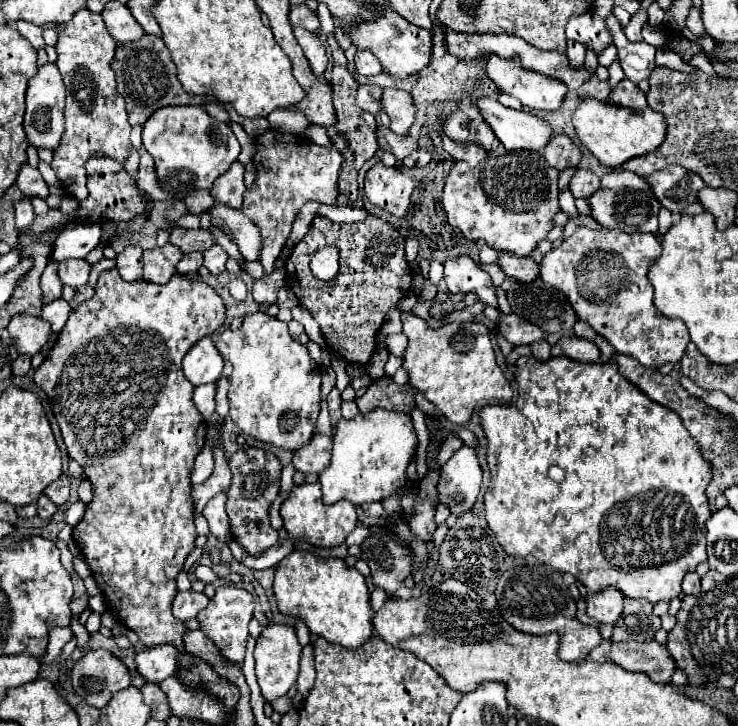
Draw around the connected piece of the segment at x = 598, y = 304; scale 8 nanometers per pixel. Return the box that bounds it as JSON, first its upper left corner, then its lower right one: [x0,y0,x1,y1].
[541,226,689,368]

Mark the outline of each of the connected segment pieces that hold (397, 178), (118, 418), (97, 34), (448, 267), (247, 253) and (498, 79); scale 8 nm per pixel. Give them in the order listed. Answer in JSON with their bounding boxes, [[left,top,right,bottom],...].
[[363,162,413,216],[33,268,239,710],[51,10,131,200],[443,256,497,306],[211,204,261,262],[481,54,567,110]]

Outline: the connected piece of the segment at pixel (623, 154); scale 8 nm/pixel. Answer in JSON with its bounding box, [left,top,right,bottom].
[573,98,665,168]

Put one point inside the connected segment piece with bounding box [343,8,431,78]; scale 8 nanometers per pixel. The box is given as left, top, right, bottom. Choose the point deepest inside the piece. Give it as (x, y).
(403, 49)

